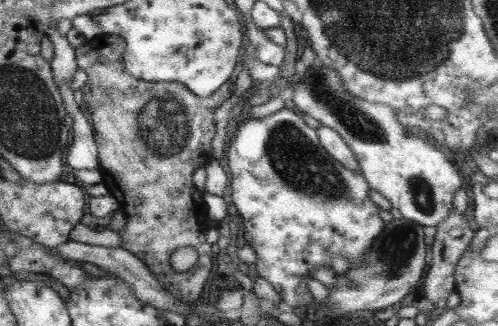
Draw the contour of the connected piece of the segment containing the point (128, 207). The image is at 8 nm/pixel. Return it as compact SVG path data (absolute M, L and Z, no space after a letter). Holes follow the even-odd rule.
M102 33L86 39L74 49L76 66L86 73L86 82L80 87L84 120L89 120L93 130L101 181L106 185L108 194L119 203L126 219L126 224L116 231L120 237L120 246L140 259L165 291L189 303L197 299L201 285L207 281L211 271L210 245L205 242L209 223L203 212L203 193L191 183L191 174L213 158L209 148L216 131L213 111L231 95L232 90L229 90L227 81L209 97L199 98L177 82L157 83L135 79L125 71L122 59L124 47L123 38ZM187 246L192 246L197 253L193 269L185 273L175 272L169 264L169 257L177 247Z

